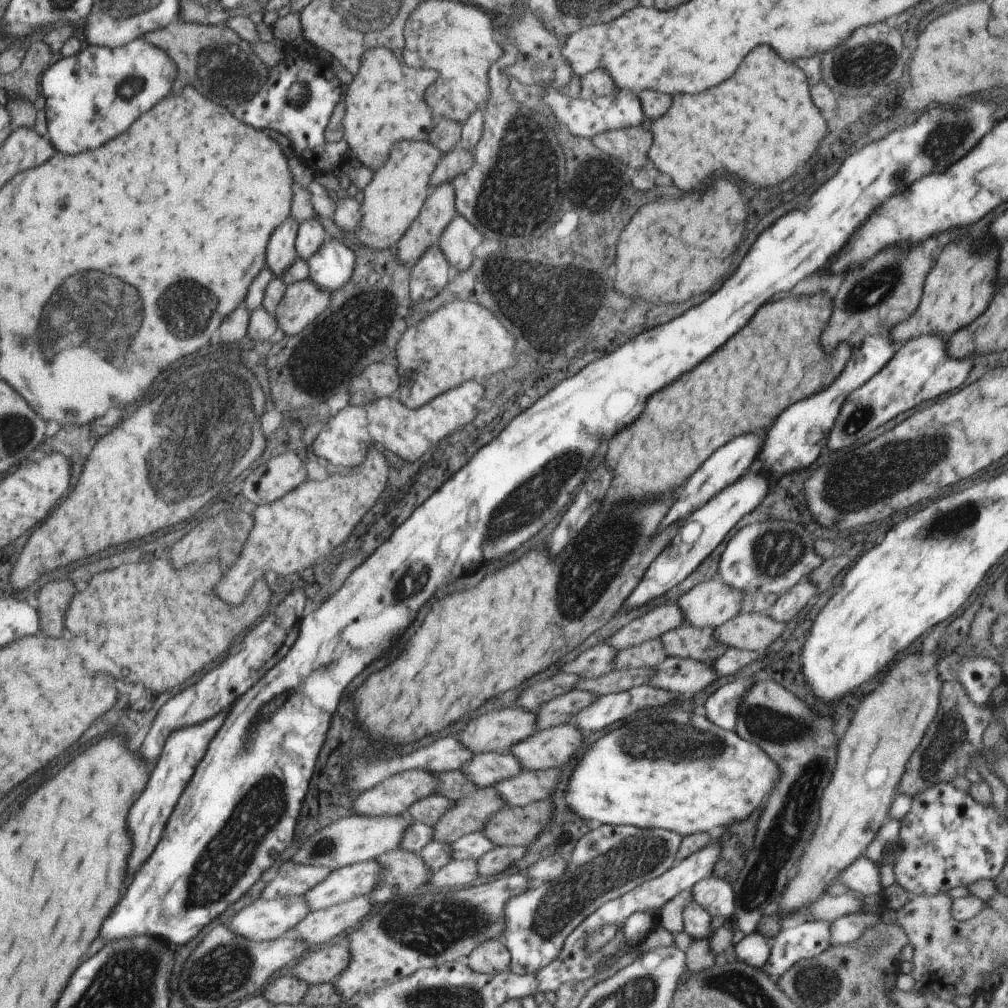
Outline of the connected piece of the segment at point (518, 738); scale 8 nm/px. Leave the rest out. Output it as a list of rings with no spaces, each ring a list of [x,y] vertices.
[[[514,705],[514,708],[476,718],[468,730],[462,732],[462,742],[476,755],[502,754],[537,732],[537,714]]]

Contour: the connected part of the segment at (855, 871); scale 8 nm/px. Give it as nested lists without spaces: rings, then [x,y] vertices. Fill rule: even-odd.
[[[860,855],[850,866],[847,866],[837,879],[853,892],[867,894],[883,894],[884,888],[880,884],[879,868],[864,855]]]

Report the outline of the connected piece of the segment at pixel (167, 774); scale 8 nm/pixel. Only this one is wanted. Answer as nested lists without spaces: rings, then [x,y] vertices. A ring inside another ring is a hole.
[[[219,714],[210,721],[177,730],[176,734],[172,734],[172,742],[168,742],[168,746],[164,746],[164,758],[160,758],[160,762],[152,770],[152,782],[148,782],[148,790],[144,790],[144,798],[140,798],[140,802],[136,802],[136,806],[132,806],[132,814],[128,814],[128,830],[134,840],[132,854],[128,856],[128,876],[134,876],[140,870],[140,866],[148,860],[148,856],[154,852],[156,844],[162,838],[164,826],[166,826],[170,814],[174,812],[178,798],[182,796],[184,786],[192,778],[198,762],[204,758],[206,748],[208,748],[210,740],[214,738],[214,734],[218,732],[218,728],[222,726],[224,718],[226,718],[226,714]]]

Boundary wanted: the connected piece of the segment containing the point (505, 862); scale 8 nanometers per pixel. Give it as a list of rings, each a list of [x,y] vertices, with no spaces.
[[[523,846],[494,847],[477,861],[479,875],[504,874],[525,856],[527,850],[528,848]]]

